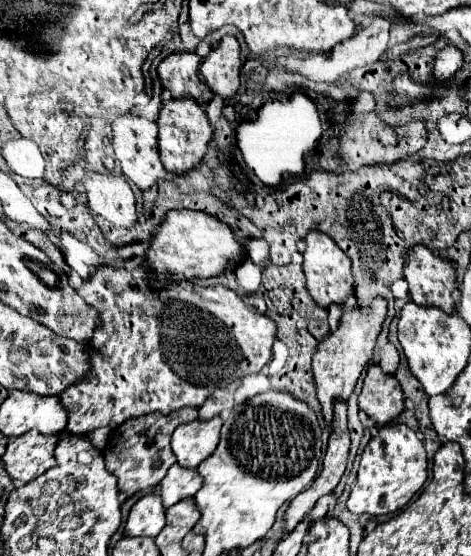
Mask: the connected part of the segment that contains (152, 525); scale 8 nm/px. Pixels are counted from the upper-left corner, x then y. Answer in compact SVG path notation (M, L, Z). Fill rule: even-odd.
M154 494L142 496L132 506L124 532L128 536L150 536L150 538L154 538L160 534L160 530L166 524L164 512L166 512L166 508L162 506L160 496L154 496Z

